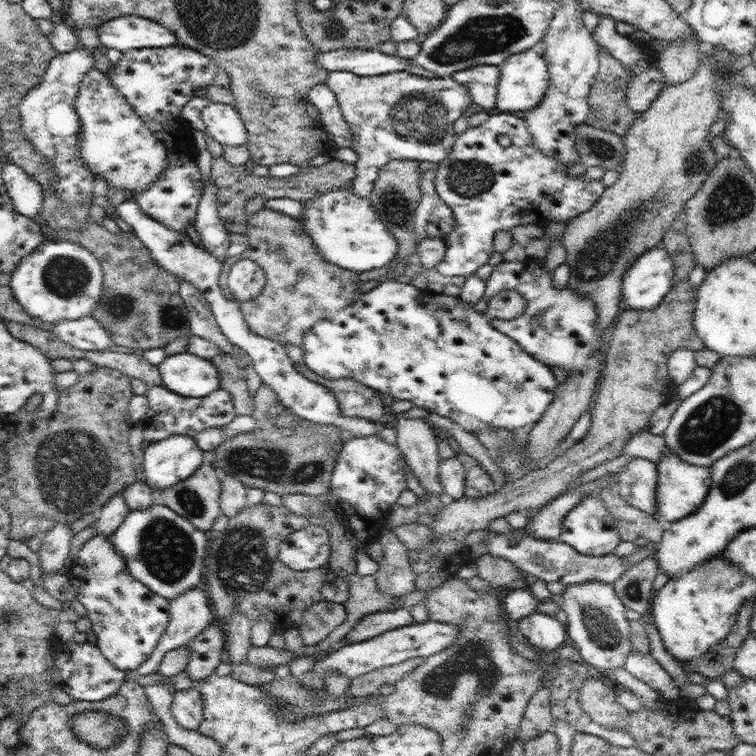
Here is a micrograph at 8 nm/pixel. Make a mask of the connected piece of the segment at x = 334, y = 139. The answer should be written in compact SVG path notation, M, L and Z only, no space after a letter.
M325 83L312 87L308 94L308 101L318 110L321 126L325 128L325 132L328 132L331 146L354 149L352 131L344 119L332 89Z

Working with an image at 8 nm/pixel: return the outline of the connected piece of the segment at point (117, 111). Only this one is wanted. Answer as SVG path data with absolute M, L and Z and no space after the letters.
M93 68L83 77L73 108L82 124L78 160L94 179L101 177L110 189L134 196L146 192L167 172L166 145L156 139L152 129L140 119L106 73Z

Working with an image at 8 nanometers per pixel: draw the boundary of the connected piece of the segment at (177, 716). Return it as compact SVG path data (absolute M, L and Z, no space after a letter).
M199 686L187 690L177 690L170 712L174 720L182 728L196 731L202 720L204 720L204 700L200 694Z

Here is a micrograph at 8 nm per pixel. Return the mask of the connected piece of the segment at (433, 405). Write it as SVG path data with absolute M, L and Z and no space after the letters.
M391 275L390 281L381 280L374 289L362 293L352 305L344 308L333 320L322 320L312 325L312 328L306 331L302 350L304 352L305 365L324 378L330 380L338 380L340 378L350 378L358 380L360 384L368 386L380 392L381 395L391 395L394 399L410 400L418 408L426 408L430 412L440 414L451 418L452 422L459 424L466 432L477 435L480 430L516 430L516 428L524 428L524 426L533 426L538 420L544 416L544 412L548 410L556 388L559 384L552 373L551 367L540 360L536 360L518 344L512 340L510 336L506 336L503 332L497 331L491 324L491 321L476 311L474 305L464 303L460 296L448 296L444 293L432 293L428 290L419 289L410 284L407 279L396 279Z

